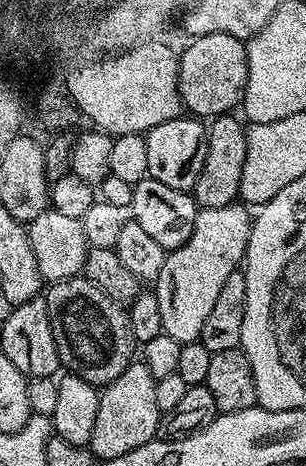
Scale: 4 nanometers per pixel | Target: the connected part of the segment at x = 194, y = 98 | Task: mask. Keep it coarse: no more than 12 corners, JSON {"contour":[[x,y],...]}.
{"contour":[[204,34],[178,58],[198,118],[233,113],[248,86],[246,44]]}

